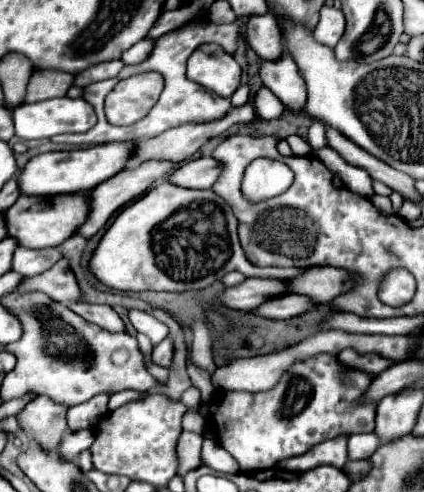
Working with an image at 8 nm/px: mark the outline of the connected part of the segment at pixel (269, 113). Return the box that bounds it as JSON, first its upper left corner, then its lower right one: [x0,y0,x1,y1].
[253,88,285,121]

